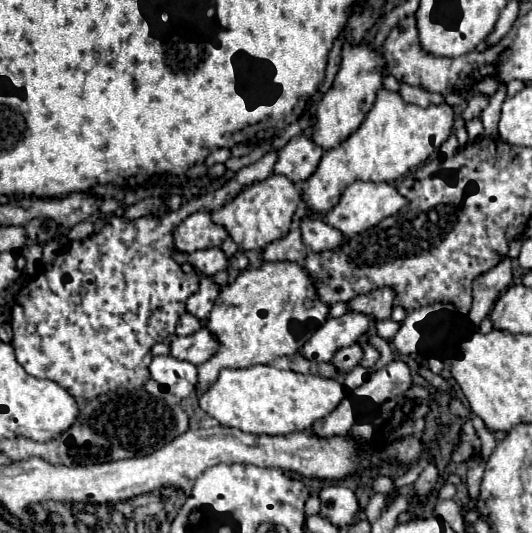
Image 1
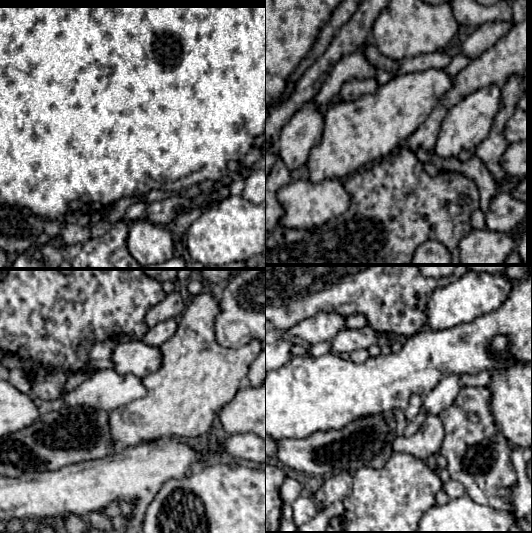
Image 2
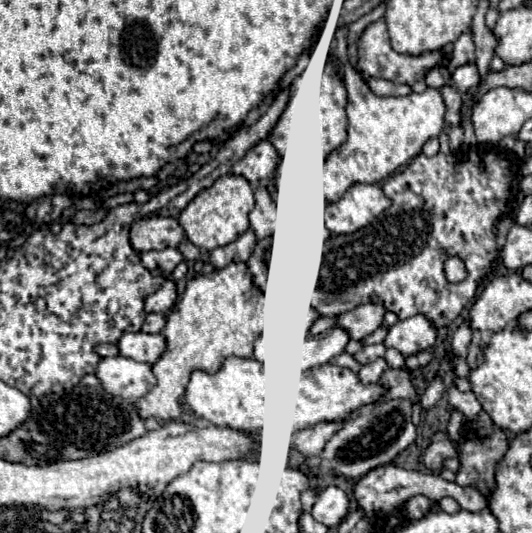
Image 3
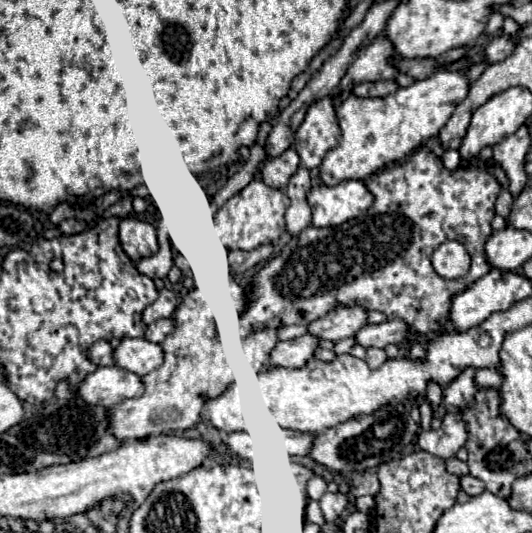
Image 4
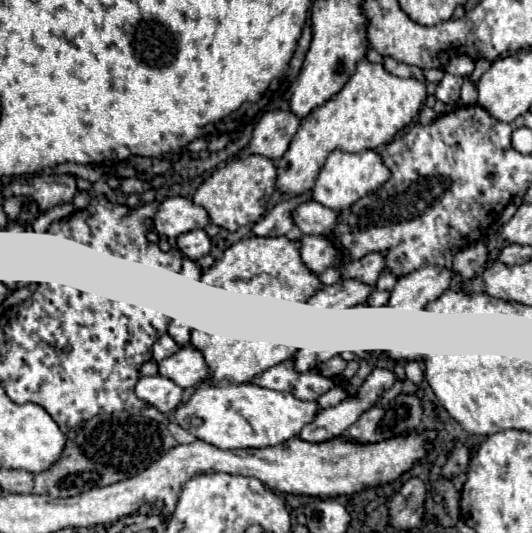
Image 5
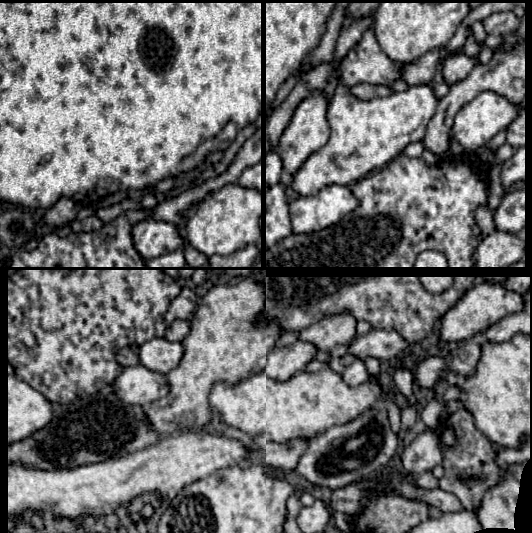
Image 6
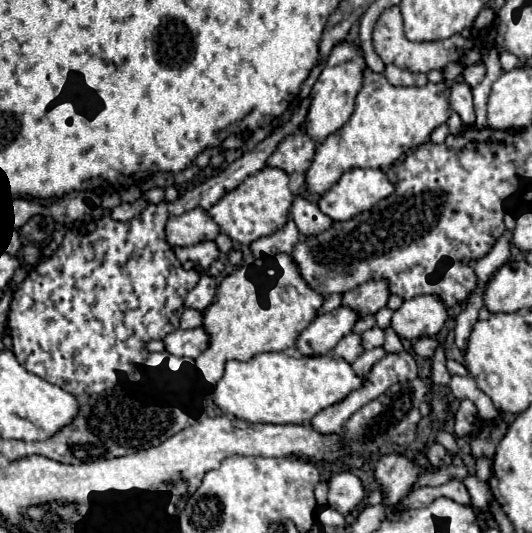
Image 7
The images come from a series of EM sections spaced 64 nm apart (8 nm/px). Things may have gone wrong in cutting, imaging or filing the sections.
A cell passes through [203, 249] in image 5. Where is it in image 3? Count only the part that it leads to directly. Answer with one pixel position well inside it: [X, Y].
[167, 260]

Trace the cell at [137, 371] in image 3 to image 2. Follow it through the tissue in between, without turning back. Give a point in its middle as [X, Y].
[104, 390]

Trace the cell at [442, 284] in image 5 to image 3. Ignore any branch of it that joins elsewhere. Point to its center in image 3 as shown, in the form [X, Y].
[412, 335]

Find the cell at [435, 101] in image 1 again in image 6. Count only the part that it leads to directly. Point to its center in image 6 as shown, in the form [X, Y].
[364, 92]

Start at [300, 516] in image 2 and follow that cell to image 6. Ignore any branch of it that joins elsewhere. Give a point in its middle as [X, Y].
[314, 519]

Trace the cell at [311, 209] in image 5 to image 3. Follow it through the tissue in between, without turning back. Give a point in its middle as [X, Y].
[264, 219]

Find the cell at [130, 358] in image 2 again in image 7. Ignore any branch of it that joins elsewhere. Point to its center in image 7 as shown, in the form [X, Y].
[192, 343]

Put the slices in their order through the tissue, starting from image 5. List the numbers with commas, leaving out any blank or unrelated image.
5, 1, 7, 3, 6, 4, 2

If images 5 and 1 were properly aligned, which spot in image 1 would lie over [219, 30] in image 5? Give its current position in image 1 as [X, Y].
[247, 37]

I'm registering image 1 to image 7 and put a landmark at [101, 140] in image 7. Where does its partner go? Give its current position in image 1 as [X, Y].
[108, 142]

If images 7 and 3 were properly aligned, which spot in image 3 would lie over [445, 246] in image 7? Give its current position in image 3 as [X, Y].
[442, 259]

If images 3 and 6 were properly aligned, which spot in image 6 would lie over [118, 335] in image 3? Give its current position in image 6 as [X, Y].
[146, 342]

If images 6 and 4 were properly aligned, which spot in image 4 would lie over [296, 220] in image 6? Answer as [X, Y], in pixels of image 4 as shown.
[318, 213]

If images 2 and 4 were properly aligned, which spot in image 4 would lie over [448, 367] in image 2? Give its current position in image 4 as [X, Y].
[467, 366]

